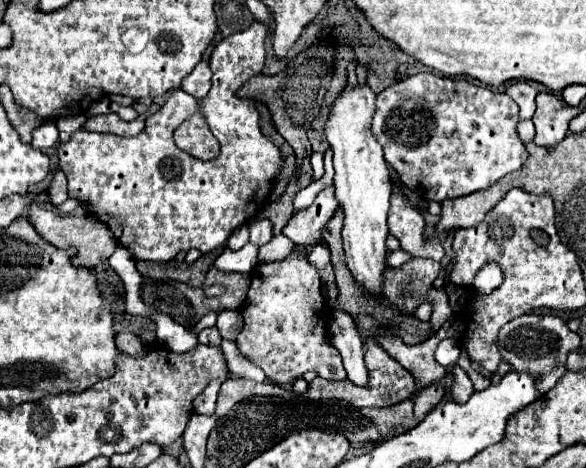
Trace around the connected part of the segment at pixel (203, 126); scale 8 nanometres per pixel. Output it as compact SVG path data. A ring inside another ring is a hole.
M201 115L187 119L175 129L175 143L197 159L215 159L219 155L219 141Z

